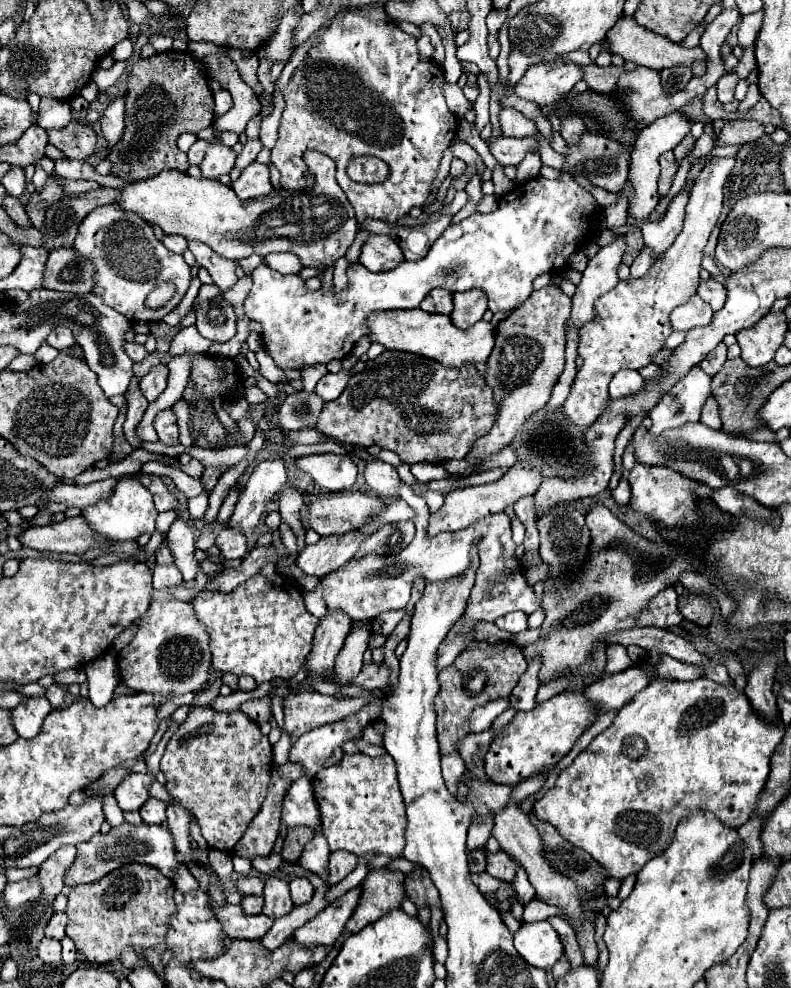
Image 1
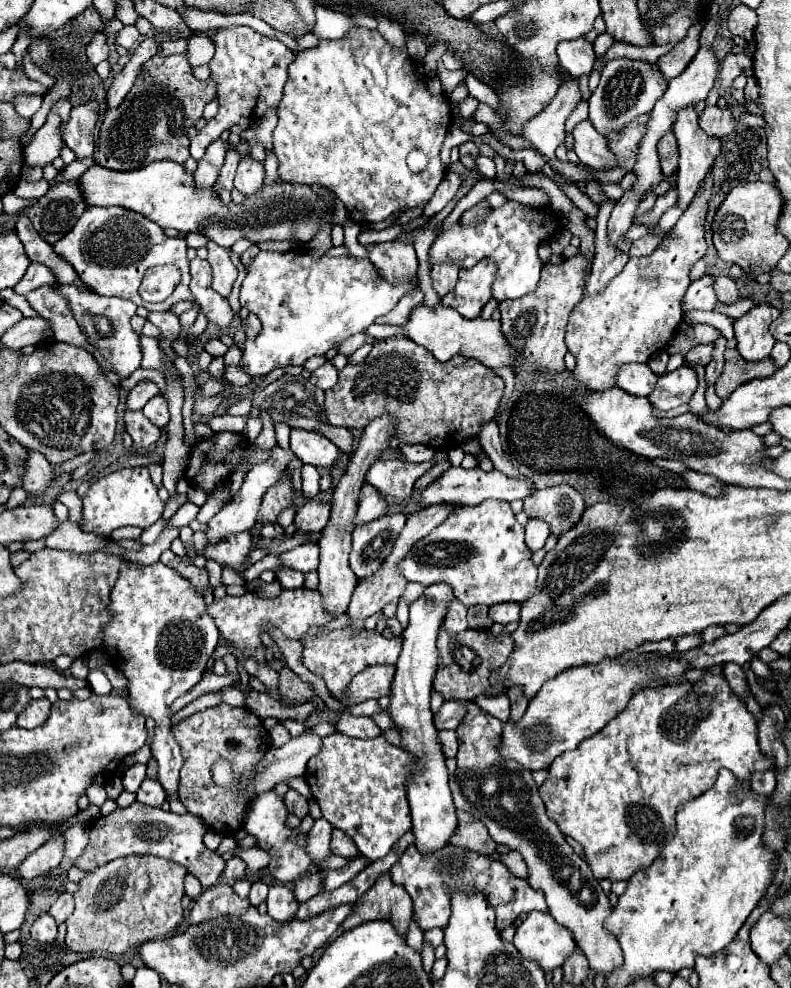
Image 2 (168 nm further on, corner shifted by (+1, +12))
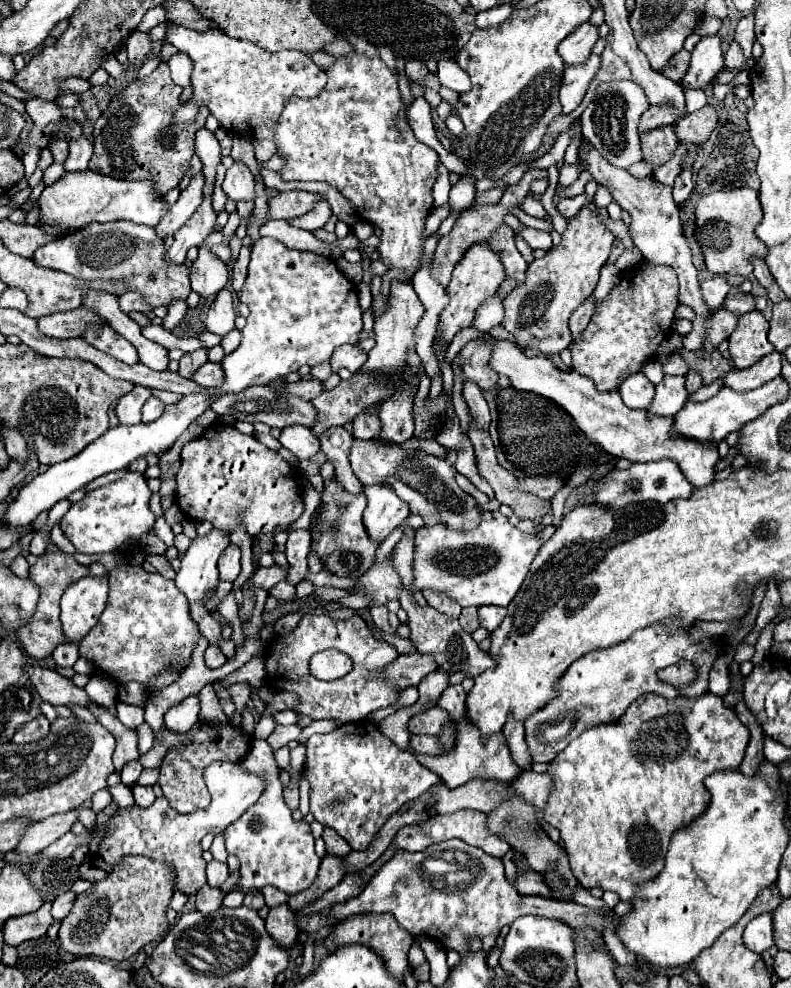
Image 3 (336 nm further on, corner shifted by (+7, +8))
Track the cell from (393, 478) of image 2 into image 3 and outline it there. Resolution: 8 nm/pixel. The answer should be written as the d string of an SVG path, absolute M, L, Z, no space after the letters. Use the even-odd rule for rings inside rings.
M365 487L367 495L367 509L363 513L363 523L369 537L375 543L383 543L389 533L399 527L409 517L409 507L397 499L391 487Z

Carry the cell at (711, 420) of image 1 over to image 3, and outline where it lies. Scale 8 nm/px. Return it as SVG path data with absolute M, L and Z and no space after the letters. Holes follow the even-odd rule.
M719 307L713 317L711 317L711 323L709 323L709 331L707 331L707 343L705 343L705 353L709 351L715 351L719 347L721 341L725 341L731 331L737 327L737 321L739 321L739 315L733 315L731 311Z

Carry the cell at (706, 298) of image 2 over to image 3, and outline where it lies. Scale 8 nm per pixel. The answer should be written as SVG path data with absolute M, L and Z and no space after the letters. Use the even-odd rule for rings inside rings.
M727 277L705 279L705 281L701 281L701 291L703 291L703 297L705 297L707 305L711 309L719 309L723 305L723 299L731 291L731 283L727 281Z

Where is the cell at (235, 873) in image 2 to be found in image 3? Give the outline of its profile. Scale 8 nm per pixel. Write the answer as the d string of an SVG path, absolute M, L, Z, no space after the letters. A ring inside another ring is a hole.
M219 861L207 863L207 885L209 887L219 887L227 877L229 877L227 863L219 863Z

